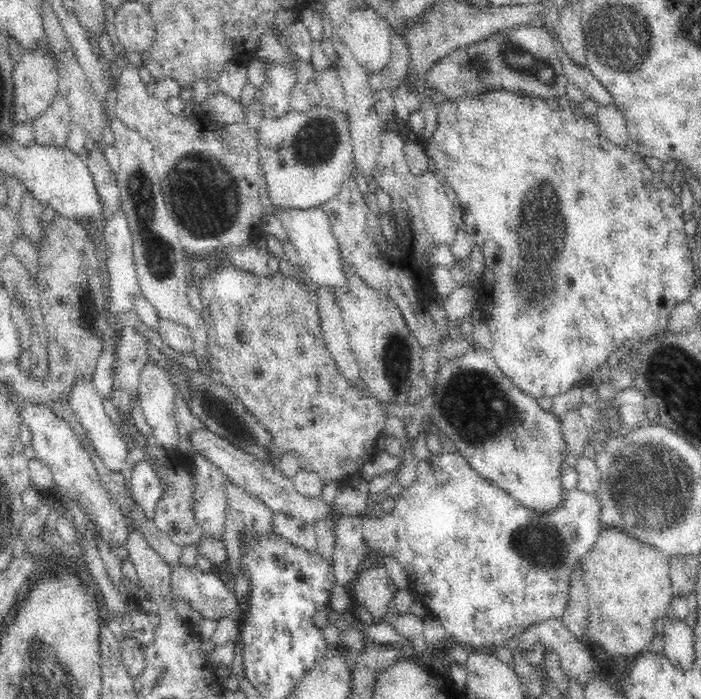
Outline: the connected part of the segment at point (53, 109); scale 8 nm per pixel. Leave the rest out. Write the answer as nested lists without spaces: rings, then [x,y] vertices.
[[[58,92],[50,106],[33,122],[35,142],[42,146],[65,146],[72,124],[74,122],[71,117],[70,103]]]

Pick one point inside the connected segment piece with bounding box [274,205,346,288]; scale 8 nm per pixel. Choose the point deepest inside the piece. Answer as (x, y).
(310, 232)

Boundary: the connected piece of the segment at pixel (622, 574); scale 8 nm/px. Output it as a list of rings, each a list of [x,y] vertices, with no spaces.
[[[614,528],[601,529],[594,548],[581,560],[582,578],[587,586],[591,610],[587,637],[604,648],[610,656],[630,661],[634,656],[649,650],[656,636],[656,620],[671,614],[671,602],[675,593],[671,587],[669,561],[654,547]]]

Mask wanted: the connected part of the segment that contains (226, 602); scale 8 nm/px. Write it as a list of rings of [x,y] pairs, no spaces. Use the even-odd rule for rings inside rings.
[[[180,564],[171,572],[171,596],[188,601],[205,618],[220,620],[239,606],[237,595],[224,582],[225,577],[216,570],[204,573],[198,566]]]

